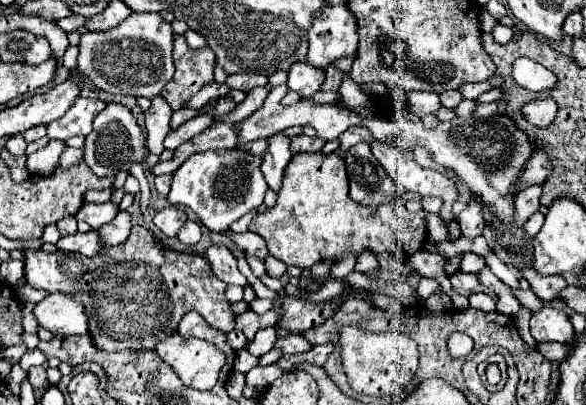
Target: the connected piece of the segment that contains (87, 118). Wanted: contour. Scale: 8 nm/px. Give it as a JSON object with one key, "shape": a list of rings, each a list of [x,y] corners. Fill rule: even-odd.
{"shape":[[[76,98],[76,102],[68,108],[68,112],[48,124],[48,138],[50,140],[66,140],[72,136],[88,136],[92,128],[94,116],[104,110],[104,102],[98,98]]]}

